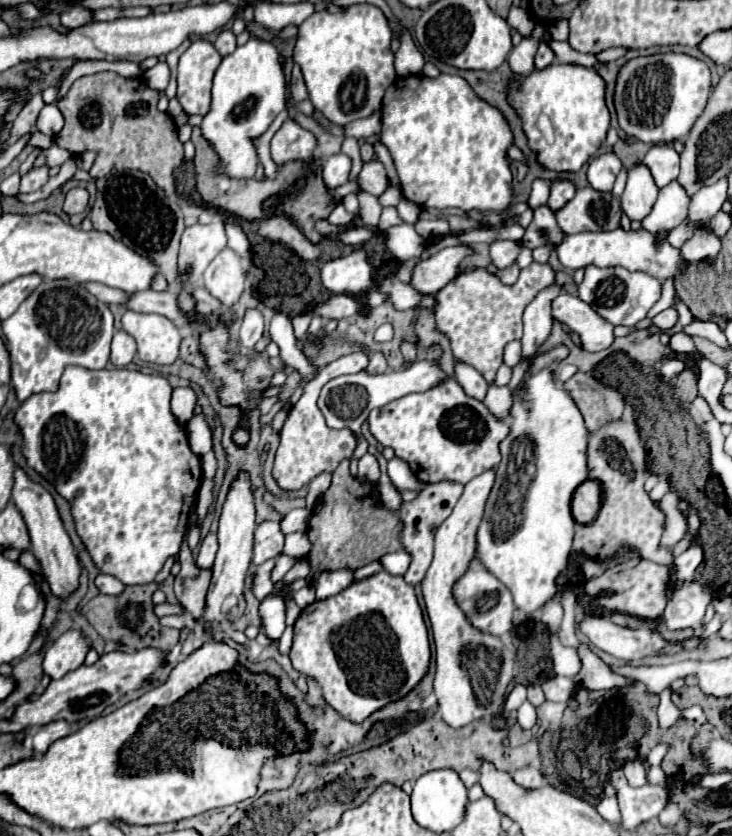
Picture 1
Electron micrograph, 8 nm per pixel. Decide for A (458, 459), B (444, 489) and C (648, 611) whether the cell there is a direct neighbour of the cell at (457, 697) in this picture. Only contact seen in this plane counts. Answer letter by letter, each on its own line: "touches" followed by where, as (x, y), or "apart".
A: touches (479, 474)
B: touches (431, 560)
C: apart

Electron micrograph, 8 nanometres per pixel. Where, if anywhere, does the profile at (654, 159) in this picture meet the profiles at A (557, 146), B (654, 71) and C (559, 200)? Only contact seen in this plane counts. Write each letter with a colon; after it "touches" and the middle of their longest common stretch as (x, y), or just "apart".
A: apart
B: touches (660, 143)
C: apart

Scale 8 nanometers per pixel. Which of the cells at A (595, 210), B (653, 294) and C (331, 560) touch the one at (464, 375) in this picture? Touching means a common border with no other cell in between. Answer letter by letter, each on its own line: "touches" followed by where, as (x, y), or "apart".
A: apart
B: apart
C: apart

